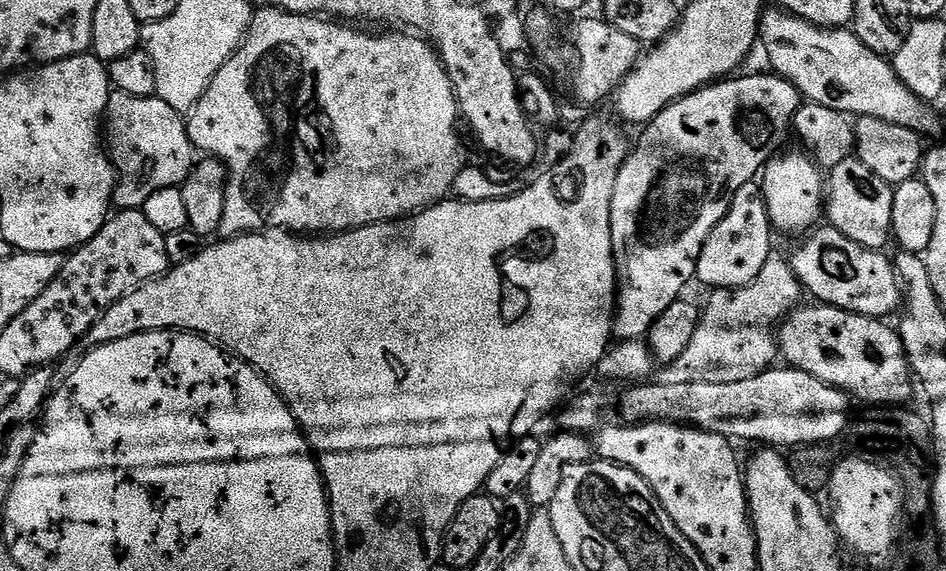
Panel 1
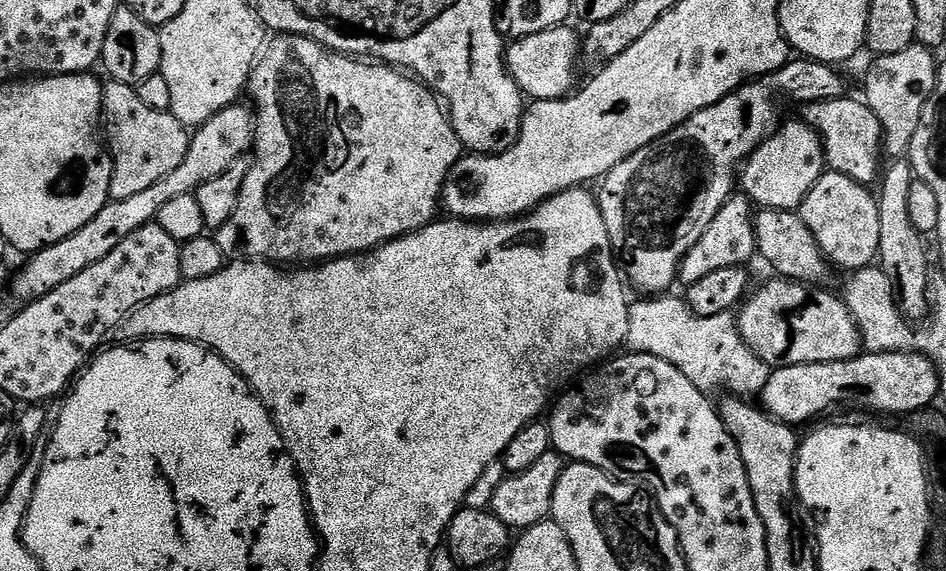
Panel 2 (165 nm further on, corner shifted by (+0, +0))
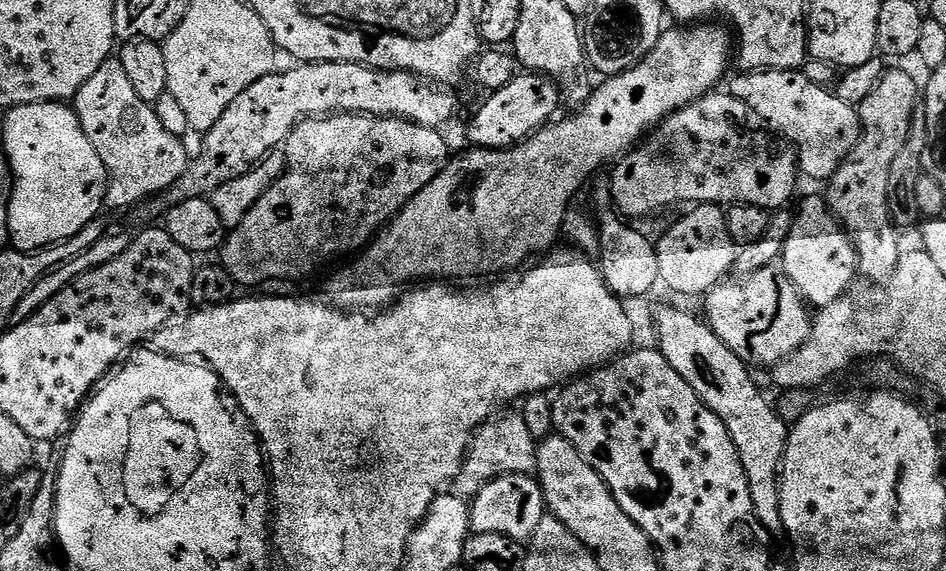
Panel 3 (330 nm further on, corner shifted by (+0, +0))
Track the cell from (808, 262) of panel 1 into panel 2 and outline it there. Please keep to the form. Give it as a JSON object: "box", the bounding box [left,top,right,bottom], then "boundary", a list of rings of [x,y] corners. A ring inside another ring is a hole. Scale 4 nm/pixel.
{"box":[755,208,830,286],"boundary":[[[766,208],[755,213],[756,251],[759,259],[764,259],[773,268],[777,277],[785,280],[797,280],[800,284],[820,286],[825,282],[830,265],[821,252],[814,234],[802,222],[795,211],[783,212],[777,208]]]}

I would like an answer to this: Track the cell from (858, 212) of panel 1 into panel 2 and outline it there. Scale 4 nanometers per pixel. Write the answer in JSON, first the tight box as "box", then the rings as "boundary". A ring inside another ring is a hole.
{"box":[798,171,880,274],"boundary":[[[825,171],[806,194],[798,214],[833,269],[845,268],[845,273],[851,274],[877,263],[880,255],[878,199],[869,185],[854,182],[846,174]]]}

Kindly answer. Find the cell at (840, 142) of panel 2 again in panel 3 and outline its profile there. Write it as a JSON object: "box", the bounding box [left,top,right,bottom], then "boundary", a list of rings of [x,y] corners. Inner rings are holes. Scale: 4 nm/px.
{"box":[730,68,860,182],"boundary":[[[795,68],[741,71],[740,76],[733,78],[730,92],[739,103],[741,100],[746,107],[753,108],[781,141],[789,140],[784,142],[794,149],[796,163],[803,175],[805,172],[812,180],[828,182],[860,141],[860,114],[857,105],[842,102],[831,87],[815,84],[806,73]]]}

